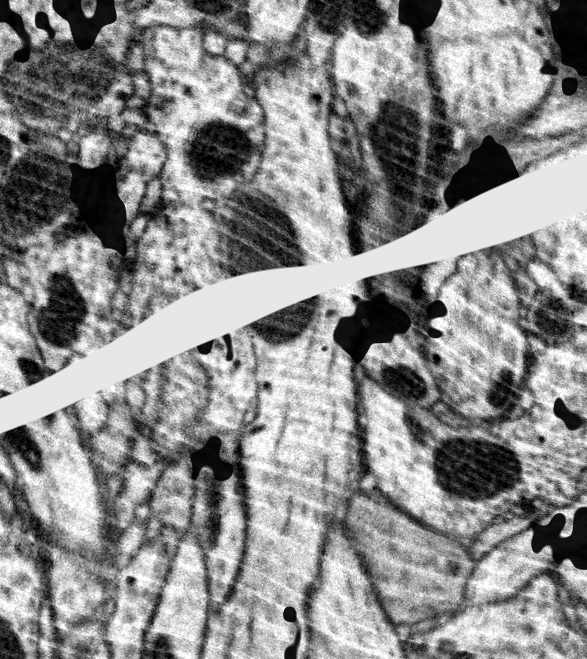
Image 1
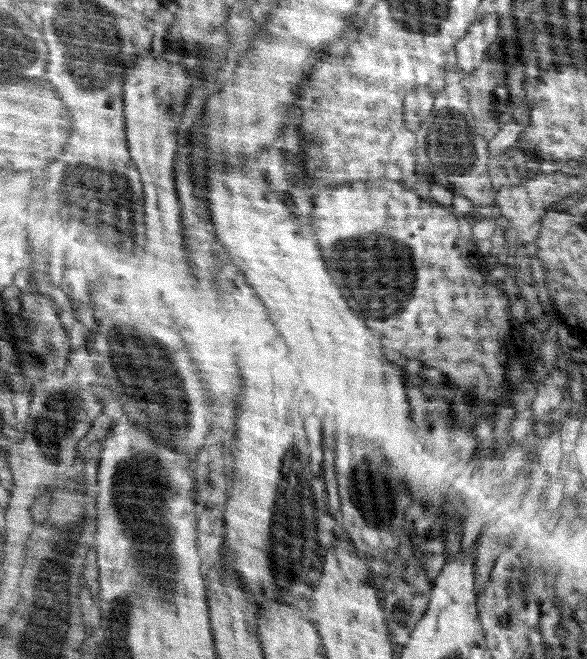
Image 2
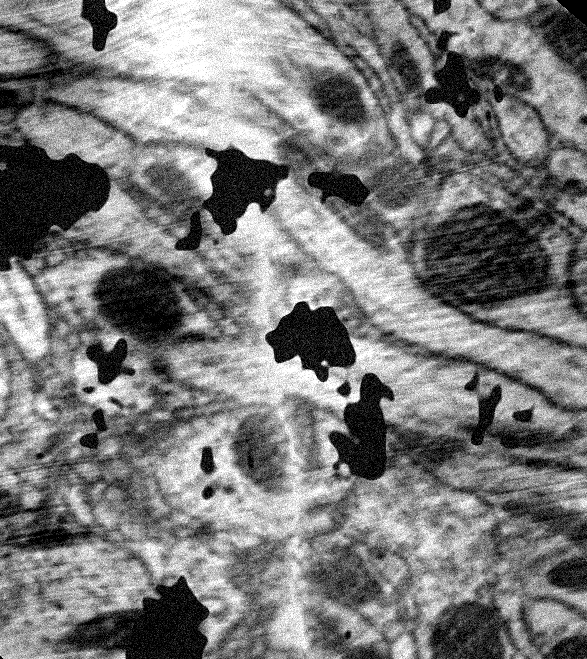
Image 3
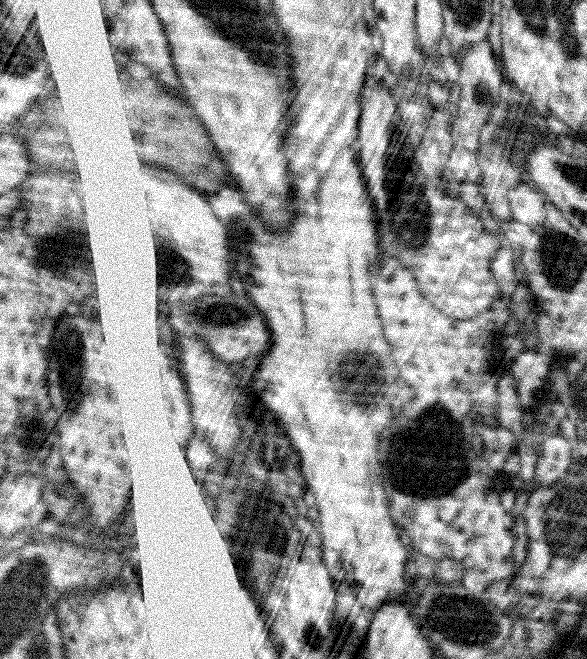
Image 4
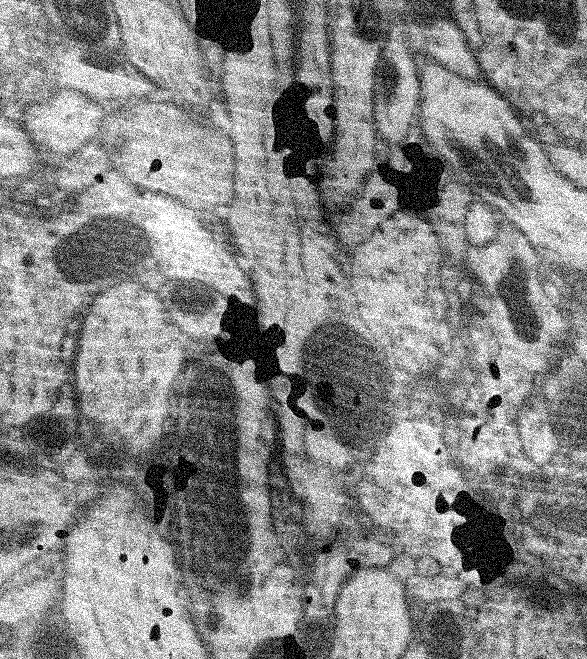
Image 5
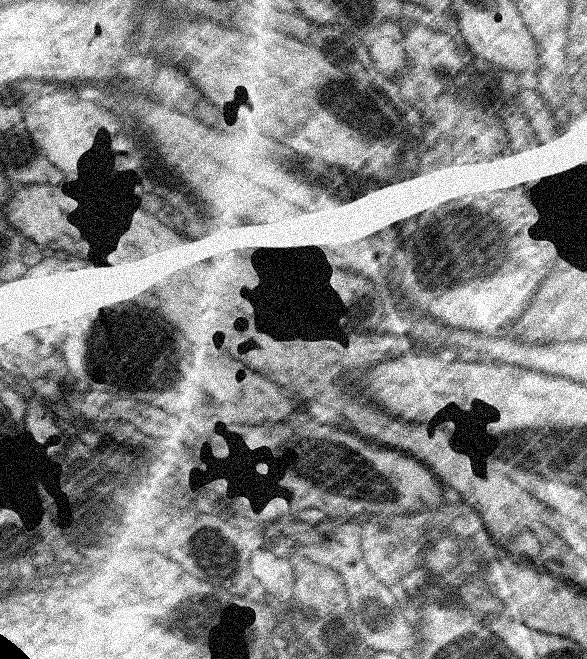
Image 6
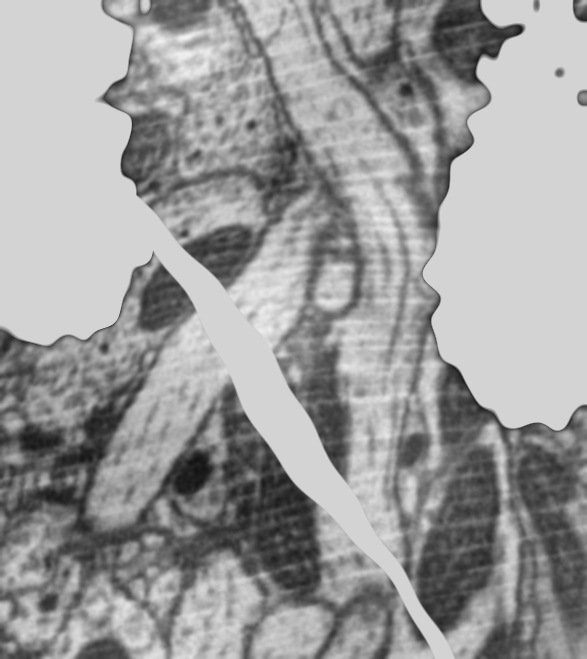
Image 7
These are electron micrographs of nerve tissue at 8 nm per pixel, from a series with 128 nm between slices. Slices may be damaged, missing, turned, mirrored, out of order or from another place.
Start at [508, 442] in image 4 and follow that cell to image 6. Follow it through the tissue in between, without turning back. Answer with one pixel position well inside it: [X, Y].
[97, 405]

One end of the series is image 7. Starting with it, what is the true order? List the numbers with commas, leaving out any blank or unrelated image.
7, 2, 3, 6, 4, 1, 5

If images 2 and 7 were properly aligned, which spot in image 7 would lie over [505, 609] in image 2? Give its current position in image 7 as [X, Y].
[38, 594]

